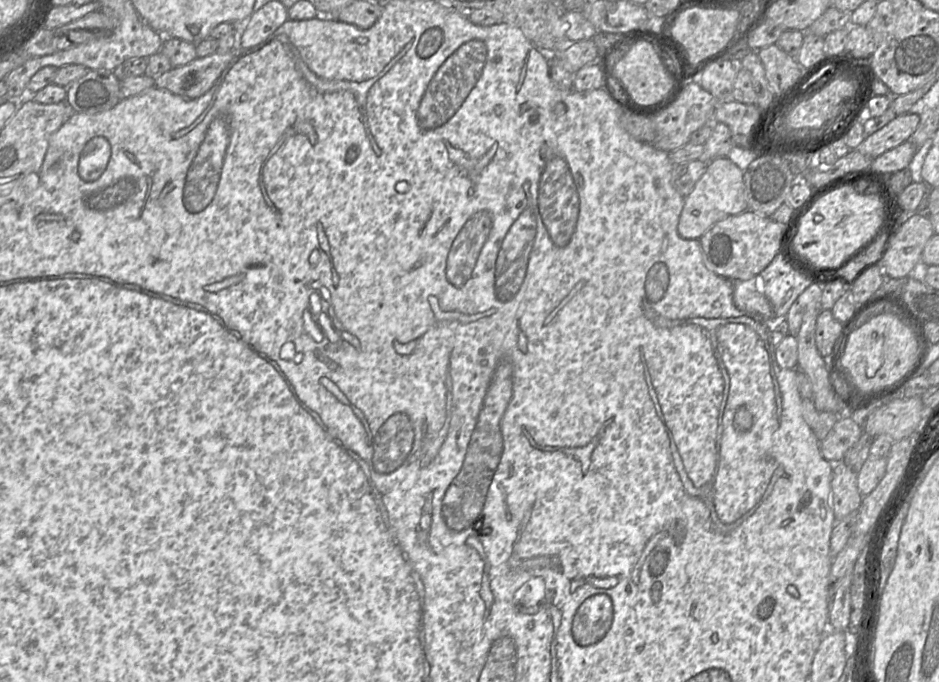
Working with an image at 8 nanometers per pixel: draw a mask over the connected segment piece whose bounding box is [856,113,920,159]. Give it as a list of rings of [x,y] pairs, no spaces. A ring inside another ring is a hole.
[[[905,113],[896,116],[880,130],[868,136],[856,150],[875,159],[908,141],[918,127],[920,118],[917,114]]]

